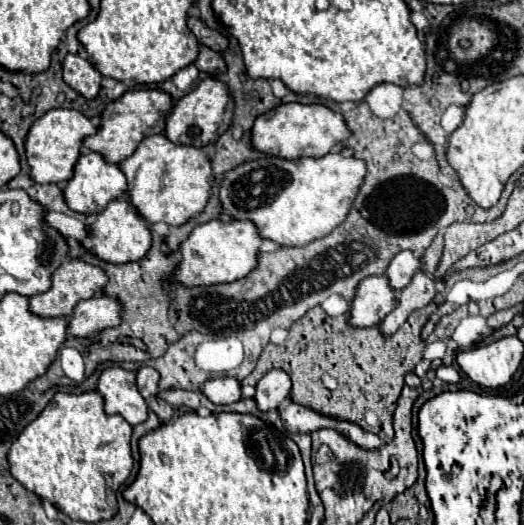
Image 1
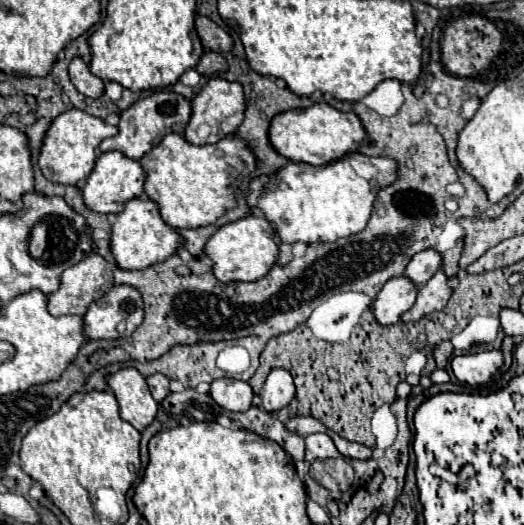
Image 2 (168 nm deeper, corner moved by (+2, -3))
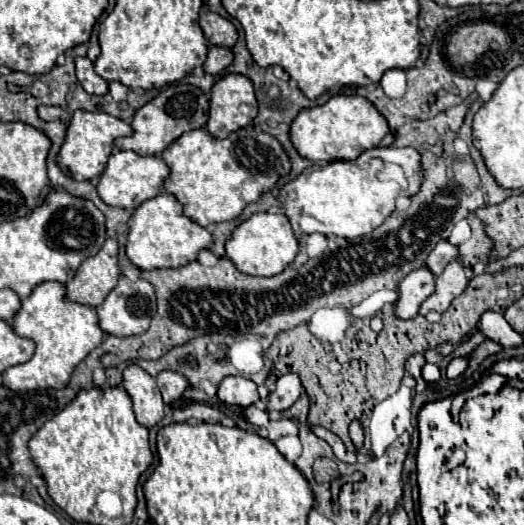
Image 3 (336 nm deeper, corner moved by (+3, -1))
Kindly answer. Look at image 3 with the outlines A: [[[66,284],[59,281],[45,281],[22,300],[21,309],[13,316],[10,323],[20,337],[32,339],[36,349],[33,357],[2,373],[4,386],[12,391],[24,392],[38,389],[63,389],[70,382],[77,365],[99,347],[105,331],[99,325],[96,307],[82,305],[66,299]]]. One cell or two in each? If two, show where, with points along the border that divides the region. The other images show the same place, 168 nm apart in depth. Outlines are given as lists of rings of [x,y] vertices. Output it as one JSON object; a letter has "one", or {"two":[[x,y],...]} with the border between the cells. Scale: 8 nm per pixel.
{"A":"one"}

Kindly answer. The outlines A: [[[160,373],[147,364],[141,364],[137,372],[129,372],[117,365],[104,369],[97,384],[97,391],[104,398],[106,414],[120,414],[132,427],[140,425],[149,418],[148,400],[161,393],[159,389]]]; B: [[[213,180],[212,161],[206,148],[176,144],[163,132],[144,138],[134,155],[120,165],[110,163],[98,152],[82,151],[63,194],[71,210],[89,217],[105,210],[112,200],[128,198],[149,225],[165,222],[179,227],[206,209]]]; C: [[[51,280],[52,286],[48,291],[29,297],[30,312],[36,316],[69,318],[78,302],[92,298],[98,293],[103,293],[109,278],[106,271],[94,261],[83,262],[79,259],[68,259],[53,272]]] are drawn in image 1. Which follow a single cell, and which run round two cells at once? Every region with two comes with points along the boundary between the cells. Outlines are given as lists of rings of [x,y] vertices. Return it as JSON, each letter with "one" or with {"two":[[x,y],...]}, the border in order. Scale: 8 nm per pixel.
{"A":{"two":[[136,372],[137,390],[147,400]]},"B":{"two":[[120,165],[119,167],[126,178],[128,197]]},"C":"one"}

